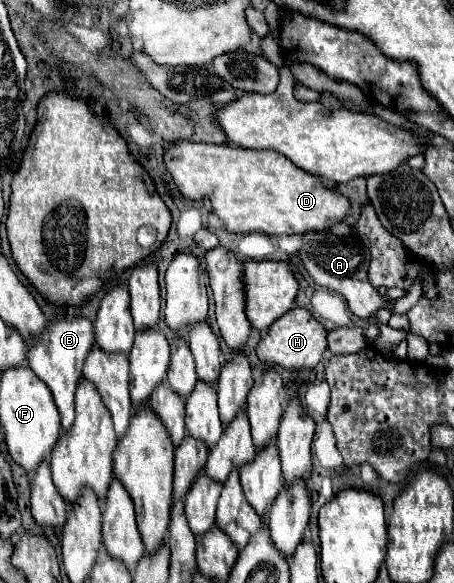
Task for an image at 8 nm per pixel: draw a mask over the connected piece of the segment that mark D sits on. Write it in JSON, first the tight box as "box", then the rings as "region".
{"box":[166,141,352,235],"region":[[[178,141],[166,149],[166,167],[174,177],[180,193],[190,201],[210,199],[212,213],[216,213],[230,233],[266,233],[266,235],[294,235],[308,231],[328,231],[332,225],[344,221],[350,215],[352,201],[340,191],[328,187],[320,177],[310,175],[296,167],[290,159],[270,149],[244,149],[214,143]]]}

